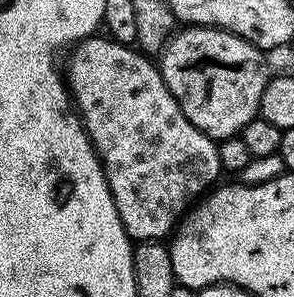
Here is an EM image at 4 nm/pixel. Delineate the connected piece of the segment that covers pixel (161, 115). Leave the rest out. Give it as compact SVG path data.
M106 35L87 37L78 42L70 53L71 58L65 61L67 88L103 165L123 229L135 243L170 238L188 210L220 180L218 144L189 123L177 99L173 99L158 64L148 54L112 41Z

